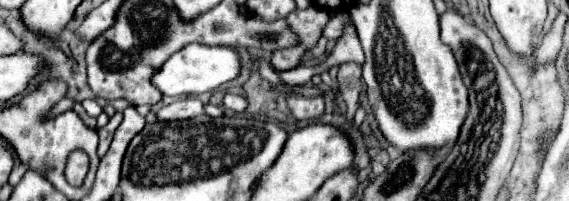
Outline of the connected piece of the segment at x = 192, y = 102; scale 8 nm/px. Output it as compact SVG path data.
M186 98L186 100L178 100L178 102L172 102L164 108L160 108L156 116L158 116L158 120L188 120L188 118L194 118L200 114L204 114L202 102L196 98Z

